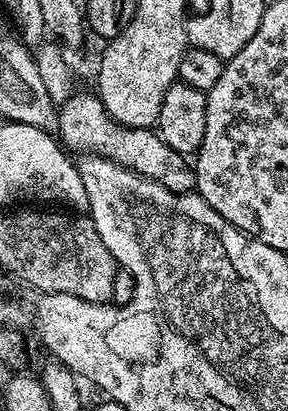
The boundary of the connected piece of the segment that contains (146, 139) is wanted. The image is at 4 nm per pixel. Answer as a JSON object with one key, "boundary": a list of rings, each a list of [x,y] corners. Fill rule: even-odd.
{"boundary":[[[75,92],[61,104],[56,131],[62,145],[71,152],[103,156],[173,192],[190,192],[196,189],[194,168],[185,156],[165,145],[163,139],[151,128],[118,125],[93,92]]]}

